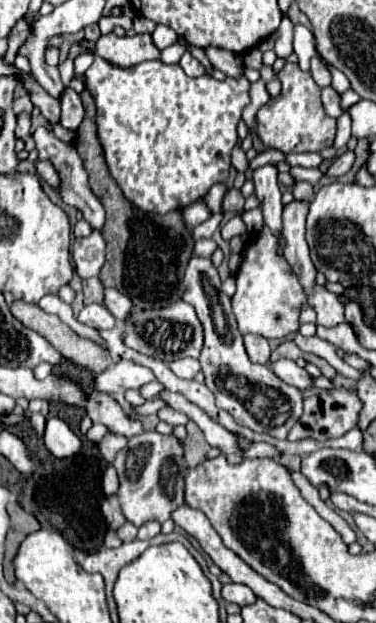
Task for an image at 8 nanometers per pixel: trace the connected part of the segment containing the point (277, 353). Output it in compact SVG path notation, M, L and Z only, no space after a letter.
M284 340L274 352L272 352L272 358L270 358L270 362L274 362L274 360L278 360L278 358L290 358L290 360L298 360L298 358L302 358L304 354L302 354L302 350L292 342L292 340Z

